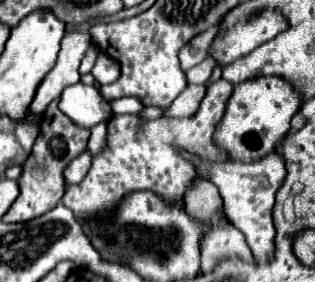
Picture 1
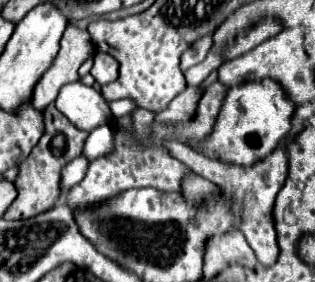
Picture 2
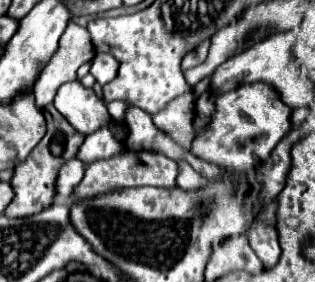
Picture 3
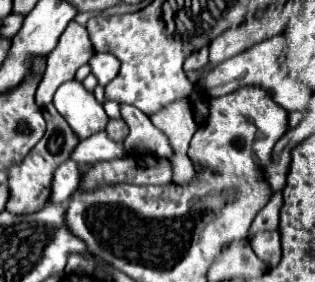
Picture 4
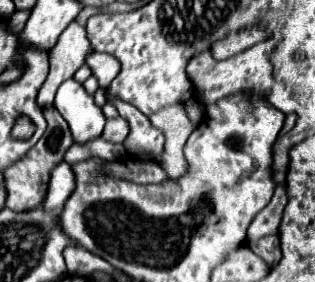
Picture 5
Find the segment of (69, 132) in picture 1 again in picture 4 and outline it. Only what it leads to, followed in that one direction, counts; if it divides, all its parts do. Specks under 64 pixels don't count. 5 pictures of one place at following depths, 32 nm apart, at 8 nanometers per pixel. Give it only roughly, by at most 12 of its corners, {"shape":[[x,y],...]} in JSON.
{"shape":[[56,108],[48,130],[8,170],[6,210],[46,206],[54,170],[78,144]]}

